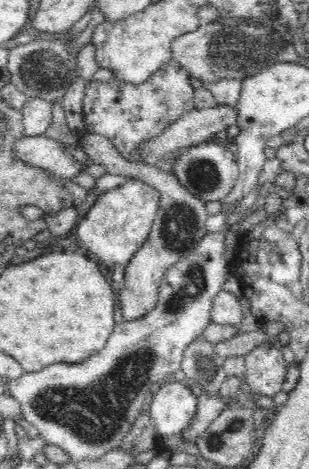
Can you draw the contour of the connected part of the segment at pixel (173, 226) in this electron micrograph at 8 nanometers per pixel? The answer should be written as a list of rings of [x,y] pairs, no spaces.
[[[85,132],[81,142],[91,163],[103,165],[109,175],[124,179],[137,177],[137,179],[144,180],[149,186],[156,188],[161,197],[160,209],[154,217],[149,235],[146,236],[141,247],[137,247],[137,251],[134,251],[131,259],[127,261],[122,287],[115,296],[118,301],[117,306],[121,307],[123,321],[133,322],[155,309],[165,271],[175,263],[180,262],[181,259],[187,258],[200,246],[208,234],[205,228],[208,213],[205,203],[190,195],[178,183],[172,172],[165,172],[157,166],[149,166],[127,159],[115,149],[111,139],[97,133]]]

